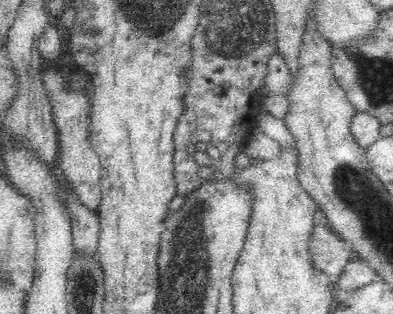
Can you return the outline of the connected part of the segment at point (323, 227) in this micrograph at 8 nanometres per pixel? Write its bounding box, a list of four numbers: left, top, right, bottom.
[309,221,350,286]

